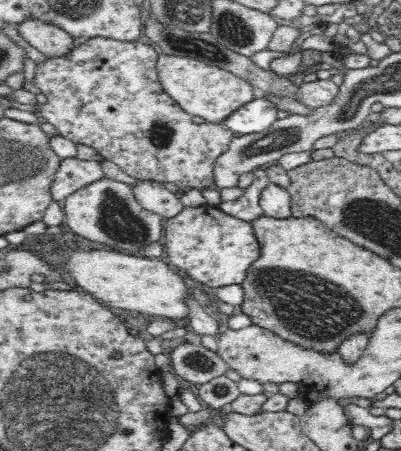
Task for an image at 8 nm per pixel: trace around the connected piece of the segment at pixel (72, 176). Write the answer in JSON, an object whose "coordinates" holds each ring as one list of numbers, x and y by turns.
{"coordinates":[[77,157,61,159,50,186,53,201,63,202,73,192,81,190,81,187,103,177,99,161,85,161,77,159]]}

